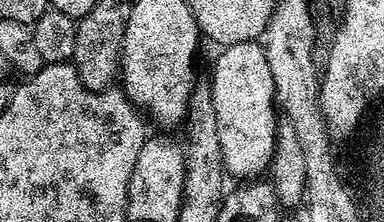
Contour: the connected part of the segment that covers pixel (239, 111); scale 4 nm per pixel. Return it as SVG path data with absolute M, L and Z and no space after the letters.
M260 40L227 45L220 52L211 82L224 170L230 178L257 179L264 169L266 172L270 168L276 147L279 113L275 108L271 63L267 63L265 46Z

